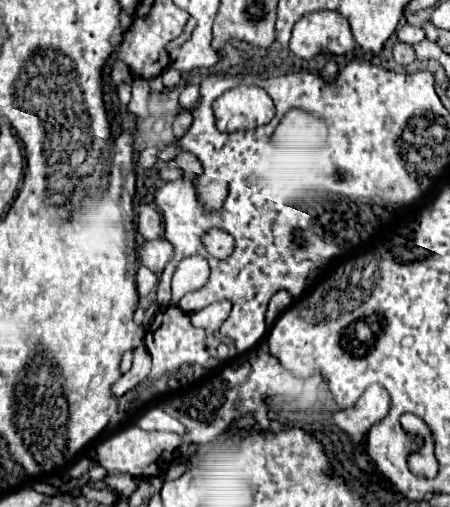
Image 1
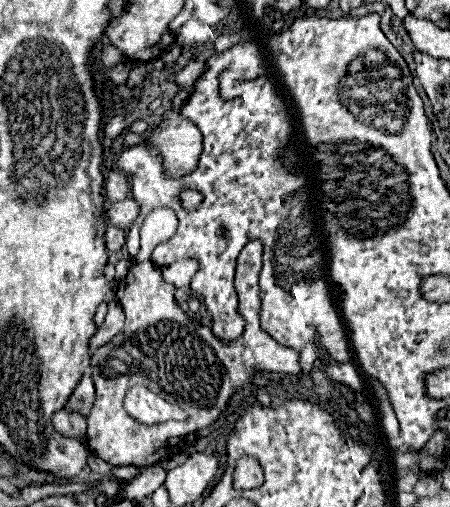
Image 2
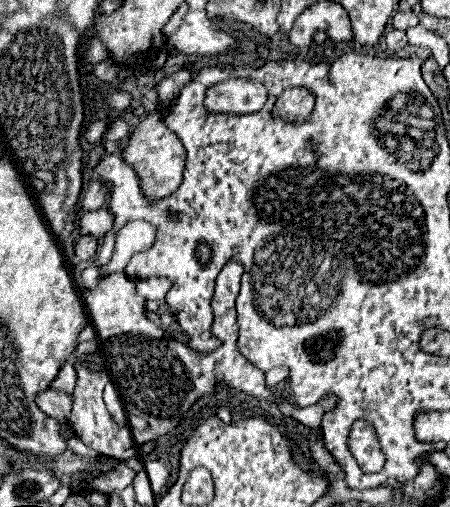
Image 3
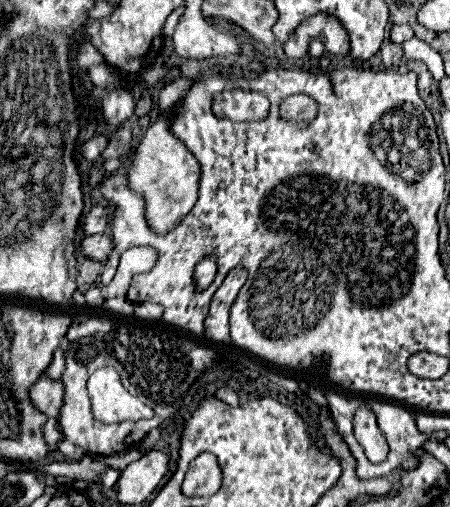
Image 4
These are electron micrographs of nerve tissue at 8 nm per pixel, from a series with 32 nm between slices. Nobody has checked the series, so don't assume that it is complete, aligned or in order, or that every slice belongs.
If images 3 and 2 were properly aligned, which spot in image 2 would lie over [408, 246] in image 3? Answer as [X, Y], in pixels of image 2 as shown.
[396, 202]

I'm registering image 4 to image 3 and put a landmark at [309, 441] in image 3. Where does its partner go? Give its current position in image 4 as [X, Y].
[320, 424]

